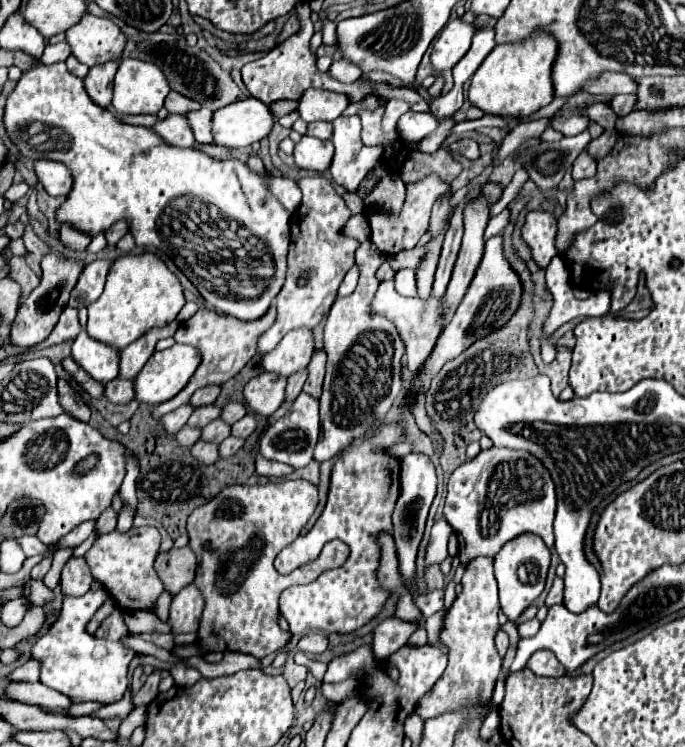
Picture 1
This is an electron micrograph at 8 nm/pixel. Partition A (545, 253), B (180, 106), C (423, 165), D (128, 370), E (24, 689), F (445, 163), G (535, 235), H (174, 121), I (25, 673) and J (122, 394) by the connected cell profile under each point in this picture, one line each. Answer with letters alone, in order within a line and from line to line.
A G
B
C F
D
E
H
I
J

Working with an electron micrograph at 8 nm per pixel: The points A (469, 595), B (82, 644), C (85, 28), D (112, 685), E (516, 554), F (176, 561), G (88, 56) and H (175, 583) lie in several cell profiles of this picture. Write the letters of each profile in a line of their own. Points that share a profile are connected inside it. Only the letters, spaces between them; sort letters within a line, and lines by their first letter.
A
B D
C G
E
F H

